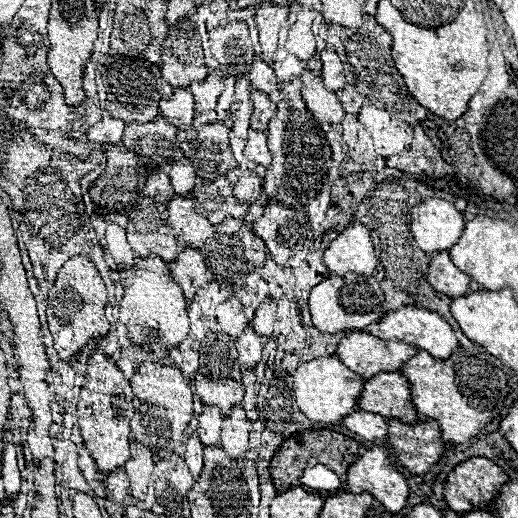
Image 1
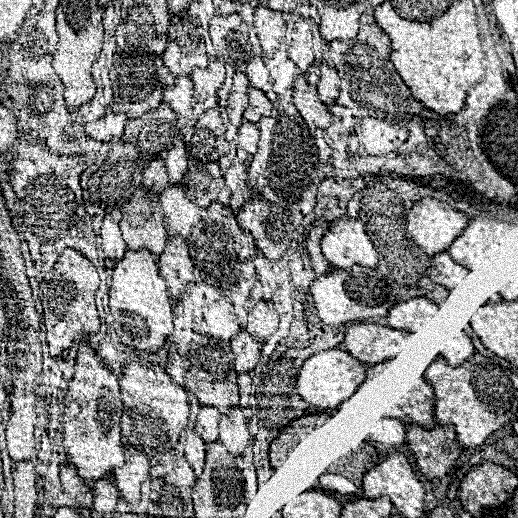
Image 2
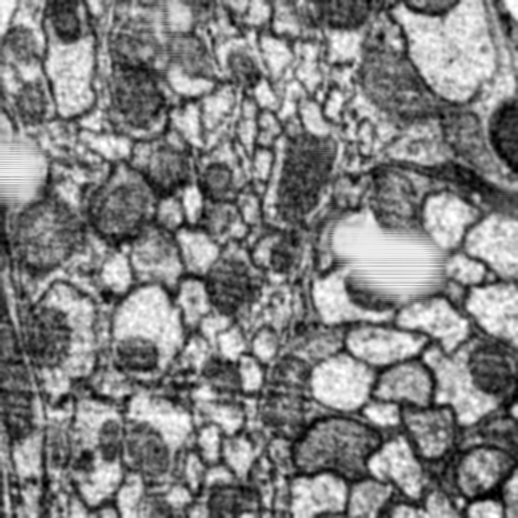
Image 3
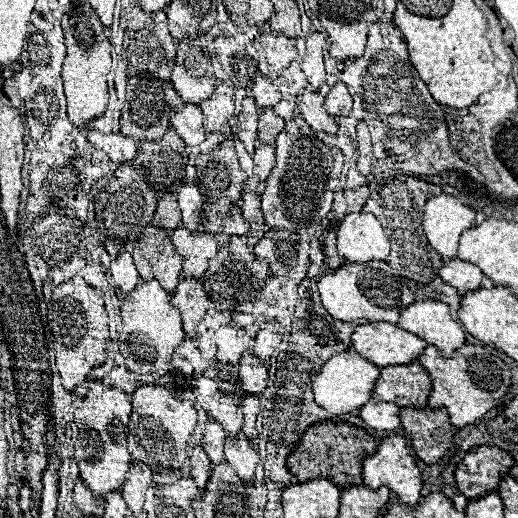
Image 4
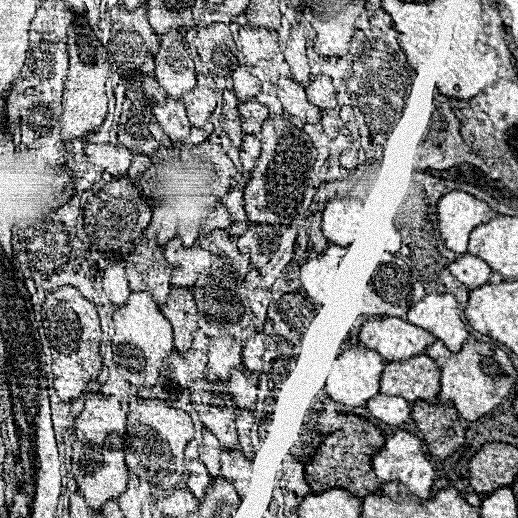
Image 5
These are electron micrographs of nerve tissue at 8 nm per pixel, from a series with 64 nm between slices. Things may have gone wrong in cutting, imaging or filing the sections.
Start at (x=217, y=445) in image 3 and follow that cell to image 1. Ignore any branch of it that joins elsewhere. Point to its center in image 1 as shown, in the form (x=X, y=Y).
(x=209, y=423)

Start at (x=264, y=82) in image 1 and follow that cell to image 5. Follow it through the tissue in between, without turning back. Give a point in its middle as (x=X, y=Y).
(x=245, y=86)

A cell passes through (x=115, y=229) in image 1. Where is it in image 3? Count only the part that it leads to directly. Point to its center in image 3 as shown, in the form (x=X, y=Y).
(x=116, y=275)

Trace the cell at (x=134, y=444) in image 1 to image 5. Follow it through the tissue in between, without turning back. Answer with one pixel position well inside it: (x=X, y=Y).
(x=138, y=490)

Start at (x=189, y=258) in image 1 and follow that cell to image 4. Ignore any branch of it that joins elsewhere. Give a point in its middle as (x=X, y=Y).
(x=192, y=301)

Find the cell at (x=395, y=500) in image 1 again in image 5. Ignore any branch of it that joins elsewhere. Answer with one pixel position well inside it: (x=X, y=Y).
(x=402, y=460)

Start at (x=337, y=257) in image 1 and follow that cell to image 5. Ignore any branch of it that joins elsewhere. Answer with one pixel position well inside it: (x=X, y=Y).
(x=345, y=221)

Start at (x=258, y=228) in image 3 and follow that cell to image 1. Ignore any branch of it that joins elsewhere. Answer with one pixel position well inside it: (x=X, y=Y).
(x=248, y=191)

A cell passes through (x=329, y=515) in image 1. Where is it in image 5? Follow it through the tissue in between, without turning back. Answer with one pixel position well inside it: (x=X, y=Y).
(x=381, y=517)

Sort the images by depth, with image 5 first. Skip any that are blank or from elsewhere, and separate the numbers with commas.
5, 4, 3, 2, 1

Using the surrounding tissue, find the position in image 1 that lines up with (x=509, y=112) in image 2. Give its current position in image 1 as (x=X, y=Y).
(x=514, y=114)

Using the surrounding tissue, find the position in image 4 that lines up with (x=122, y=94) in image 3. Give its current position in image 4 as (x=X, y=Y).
(x=129, y=91)

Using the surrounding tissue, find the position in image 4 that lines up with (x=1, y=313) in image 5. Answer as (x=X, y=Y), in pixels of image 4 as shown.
(x=6, y=308)

